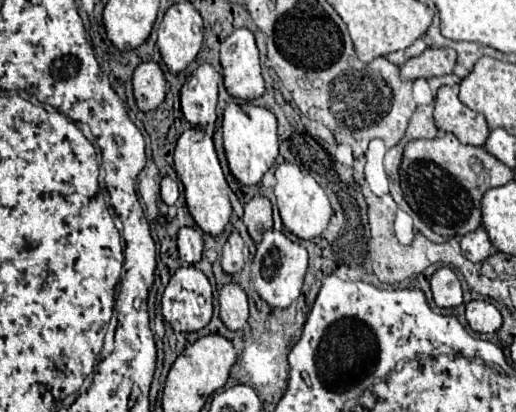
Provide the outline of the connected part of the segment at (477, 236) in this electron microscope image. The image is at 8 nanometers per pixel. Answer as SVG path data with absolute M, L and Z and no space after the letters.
M476 228L470 234L462 236L460 248L462 248L462 254L470 262L482 262L482 260L486 260L490 256L492 244L490 244L490 238L488 238L486 230L484 228Z

